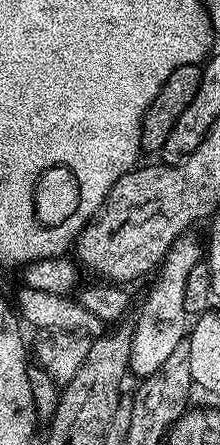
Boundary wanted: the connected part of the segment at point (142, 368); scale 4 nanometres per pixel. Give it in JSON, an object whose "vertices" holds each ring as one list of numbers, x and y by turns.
{"vertices":[[181,234,172,242,166,256,163,257,156,275,153,277,154,285,138,312,138,325,133,325,130,338,129,371,145,378,156,374,160,366,171,355,172,350,188,336,188,313,183,310,184,282,188,278,192,266,196,266,203,259,204,248,198,245,194,234]]}

